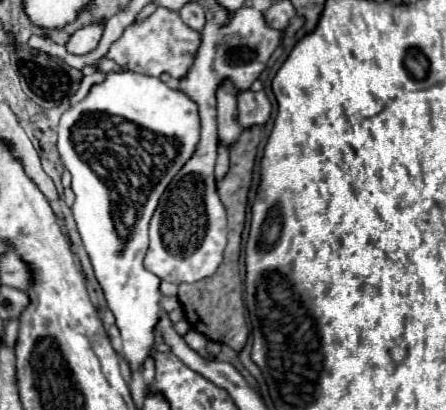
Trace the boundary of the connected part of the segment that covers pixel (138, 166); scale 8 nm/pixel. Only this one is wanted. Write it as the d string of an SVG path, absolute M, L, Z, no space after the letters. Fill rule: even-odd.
M133 71L109 73L103 83L91 87L91 93L69 111L63 113L59 123L57 149L63 165L73 175L73 191L77 195L73 203L73 215L85 251L89 253L95 277L105 293L107 305L115 315L117 327L123 339L123 353L131 363L131 369L139 369L147 355L153 353L155 325L159 321L159 277L143 267L147 253L149 219L159 203L159 197L179 173L179 169L193 157L199 143L199 115L197 105L183 91L167 87L157 77L139 75ZM117 223L123 223L127 237L117 235Z

